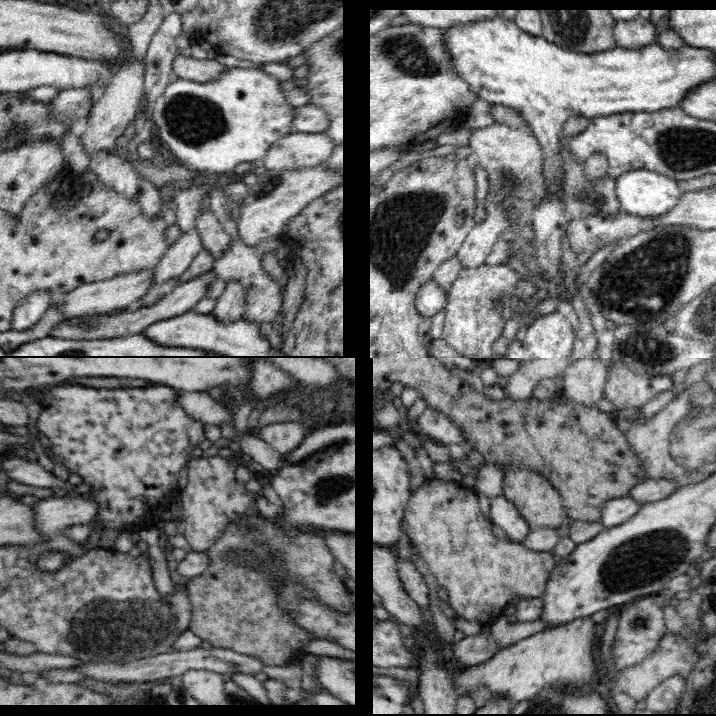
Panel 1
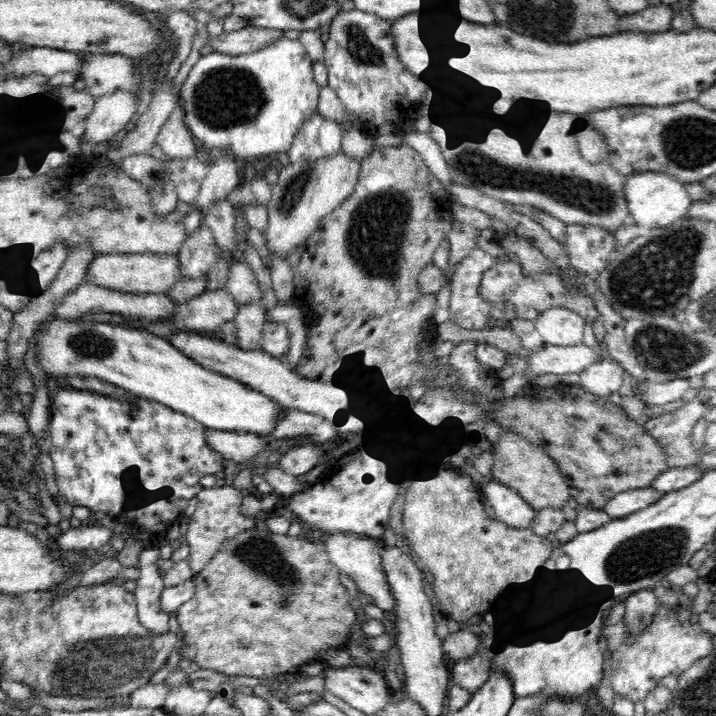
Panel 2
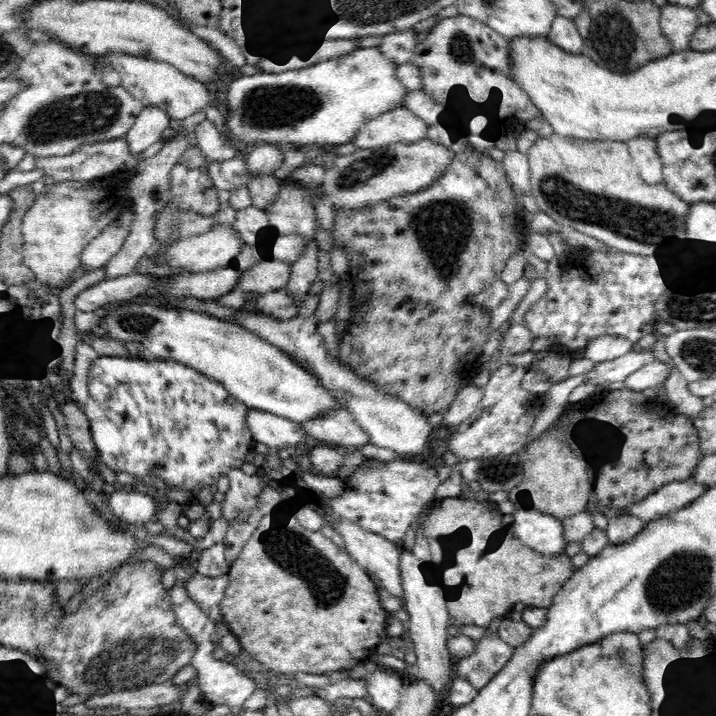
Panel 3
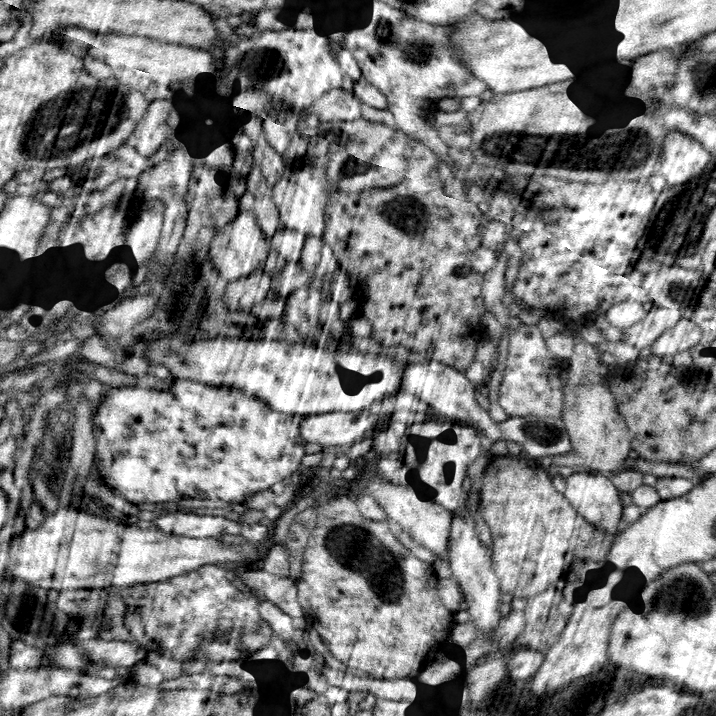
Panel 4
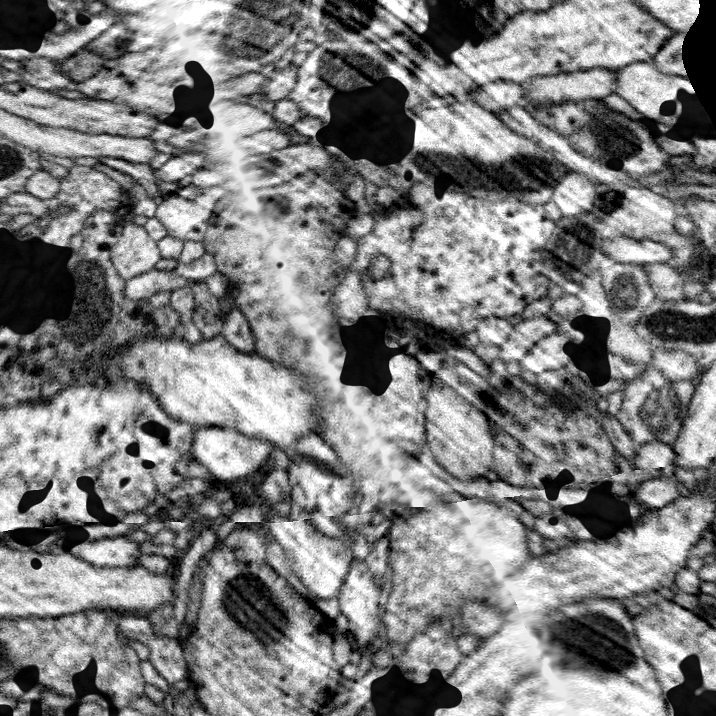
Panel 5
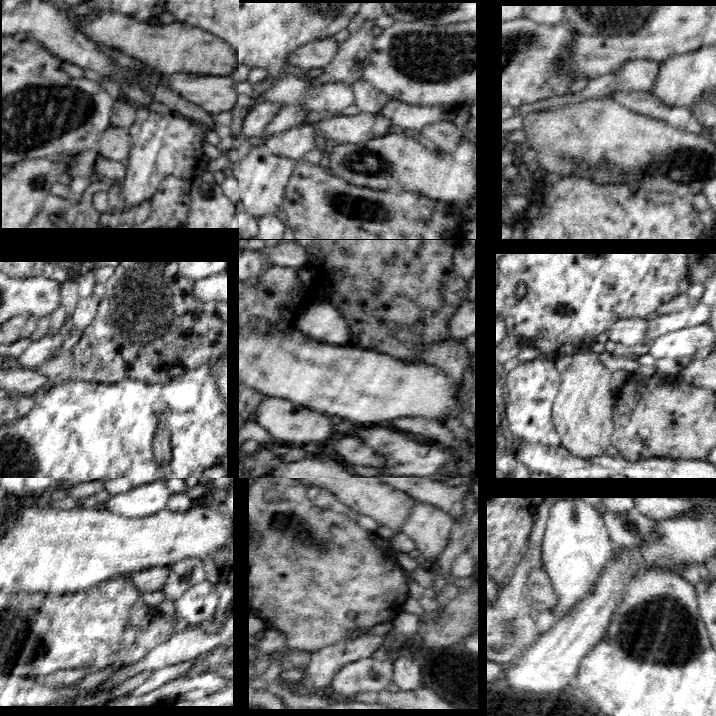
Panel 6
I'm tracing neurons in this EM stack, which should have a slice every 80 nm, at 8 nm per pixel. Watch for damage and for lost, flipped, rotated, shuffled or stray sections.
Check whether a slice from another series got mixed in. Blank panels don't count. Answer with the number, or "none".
none

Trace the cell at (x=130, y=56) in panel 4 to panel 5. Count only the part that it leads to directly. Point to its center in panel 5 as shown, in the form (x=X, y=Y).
(x=50, y=142)

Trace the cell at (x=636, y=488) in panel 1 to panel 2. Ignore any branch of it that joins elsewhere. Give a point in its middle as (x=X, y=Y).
(x=676, y=479)

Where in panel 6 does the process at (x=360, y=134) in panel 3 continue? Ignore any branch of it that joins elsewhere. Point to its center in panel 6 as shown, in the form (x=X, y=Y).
(x=341, y=129)

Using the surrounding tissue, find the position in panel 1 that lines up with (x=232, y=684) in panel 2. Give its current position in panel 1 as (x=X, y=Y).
(x=245, y=666)

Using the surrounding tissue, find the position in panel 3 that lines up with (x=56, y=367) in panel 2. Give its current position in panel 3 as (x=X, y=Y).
(x=96, y=338)

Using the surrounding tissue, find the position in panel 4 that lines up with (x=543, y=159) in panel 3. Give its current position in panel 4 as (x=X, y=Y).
(x=477, y=123)

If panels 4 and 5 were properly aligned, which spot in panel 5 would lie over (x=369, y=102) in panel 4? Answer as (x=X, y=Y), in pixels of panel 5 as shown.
(x=295, y=134)

